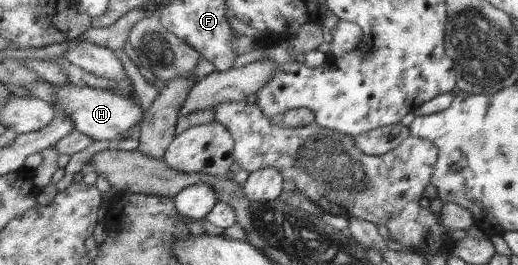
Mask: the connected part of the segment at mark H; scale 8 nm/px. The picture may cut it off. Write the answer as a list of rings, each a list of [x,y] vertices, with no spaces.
[[[71,81],[61,86],[56,85],[54,88],[57,112],[66,112],[74,120],[75,129],[79,132],[98,141],[108,139],[111,141],[111,146],[121,139],[126,139],[128,129],[145,120],[147,111],[142,110],[134,96],[87,85],[76,85]]]

